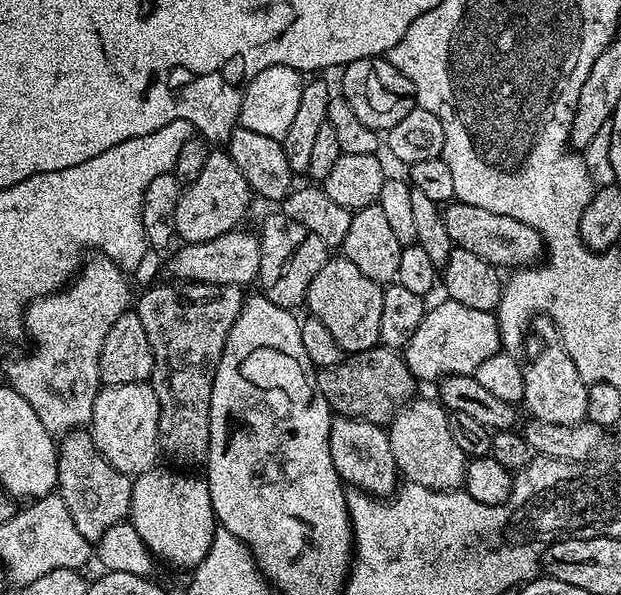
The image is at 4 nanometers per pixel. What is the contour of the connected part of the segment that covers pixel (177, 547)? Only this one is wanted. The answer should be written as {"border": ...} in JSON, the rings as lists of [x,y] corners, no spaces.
{"border":[[[172,467],[160,468],[135,474],[130,524],[138,535],[142,535],[142,543],[146,543],[157,562],[165,561],[168,565],[191,571],[206,559],[206,551],[210,551],[210,543],[214,543],[218,528],[210,503],[210,487],[203,476],[187,477],[184,474],[187,472]]]}

